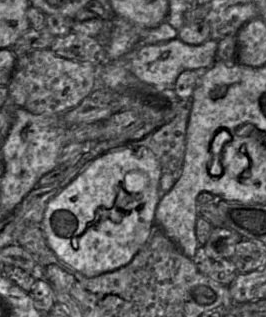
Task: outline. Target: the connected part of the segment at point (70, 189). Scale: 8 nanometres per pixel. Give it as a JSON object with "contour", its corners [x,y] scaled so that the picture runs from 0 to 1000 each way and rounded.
{"contour":[[[549,464],[459,467],[361,498],[180,637],[154,700],[177,773],[226,823],[323,874],[474,839],[583,710],[609,549],[598,505]]]}

